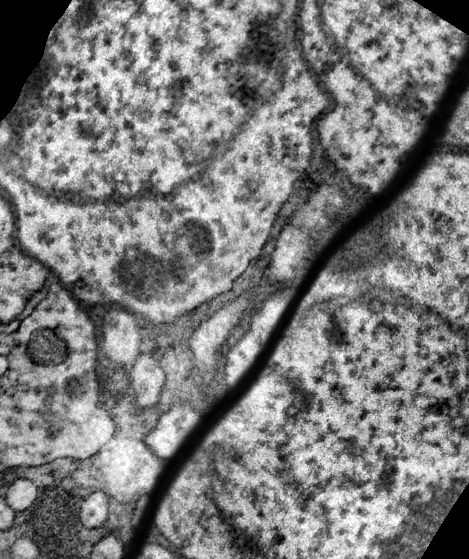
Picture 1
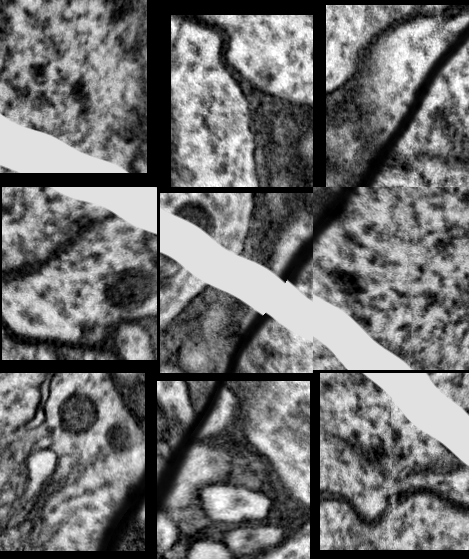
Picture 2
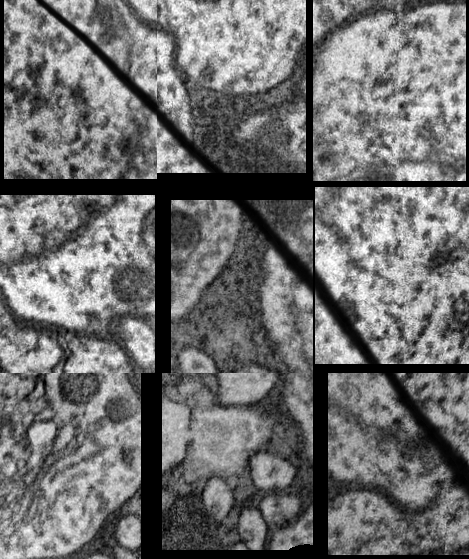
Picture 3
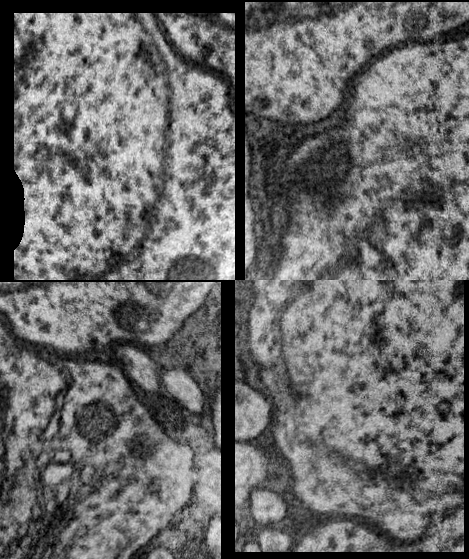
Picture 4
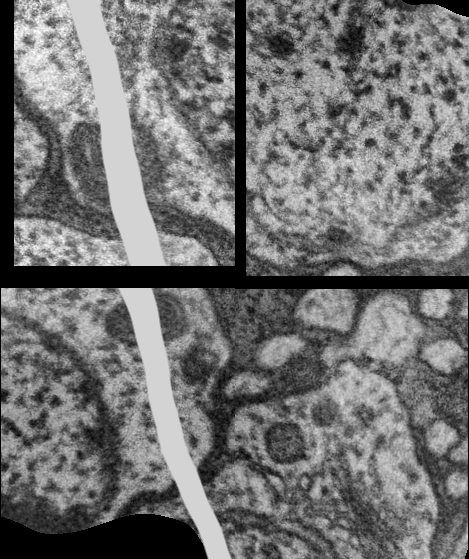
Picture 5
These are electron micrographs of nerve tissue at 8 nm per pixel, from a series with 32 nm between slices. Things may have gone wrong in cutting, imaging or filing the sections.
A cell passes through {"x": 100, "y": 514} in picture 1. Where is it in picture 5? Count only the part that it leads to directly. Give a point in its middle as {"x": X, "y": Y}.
{"x": 447, "y": 354}

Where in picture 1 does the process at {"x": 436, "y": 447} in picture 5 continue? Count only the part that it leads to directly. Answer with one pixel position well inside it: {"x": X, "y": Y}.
{"x": 22, "y": 492}

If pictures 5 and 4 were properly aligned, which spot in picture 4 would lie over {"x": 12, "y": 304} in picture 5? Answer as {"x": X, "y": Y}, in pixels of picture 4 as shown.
{"x": 173, "y": 166}

